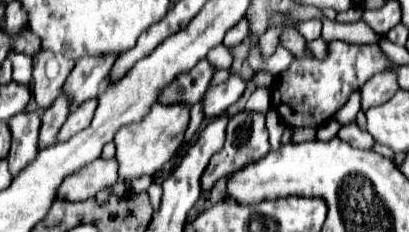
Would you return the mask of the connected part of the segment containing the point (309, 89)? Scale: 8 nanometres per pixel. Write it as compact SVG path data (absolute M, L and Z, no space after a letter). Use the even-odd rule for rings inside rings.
M330 41L324 59L308 55L304 59L294 59L286 73L280 73L272 91L272 107L278 111L286 125L320 125L334 117L334 113L344 107L350 95L360 89L370 77L392 67L392 61L374 43L354 45L346 41Z

